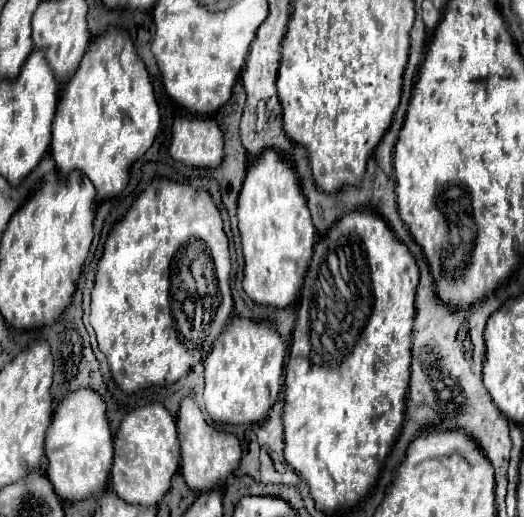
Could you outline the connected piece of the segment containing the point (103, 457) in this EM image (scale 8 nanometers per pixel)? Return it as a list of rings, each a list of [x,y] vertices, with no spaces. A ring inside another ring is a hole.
[[[94,388],[72,392],[58,404],[44,442],[48,468],[46,478],[62,500],[84,500],[102,490],[112,466],[112,430],[106,420],[106,402]]]

